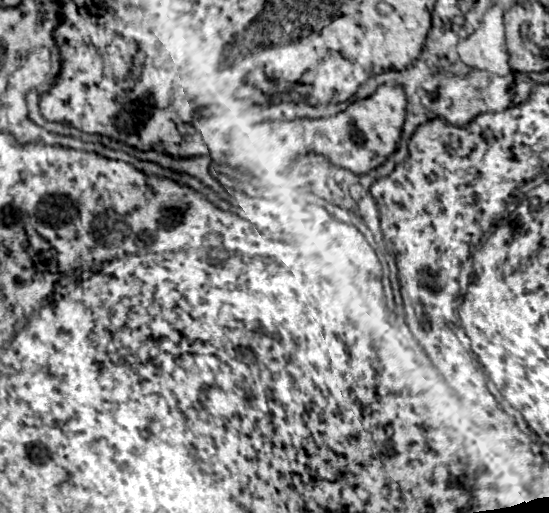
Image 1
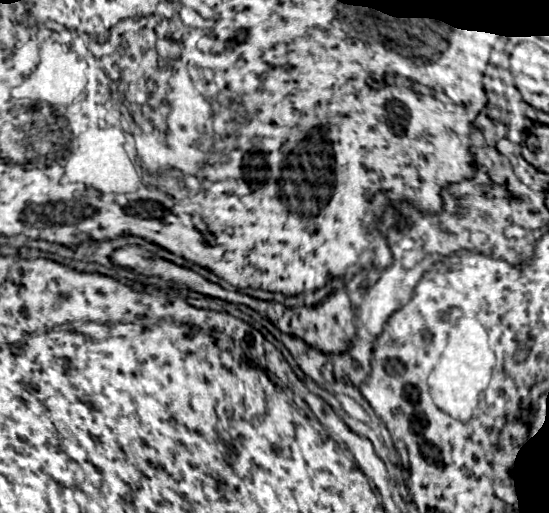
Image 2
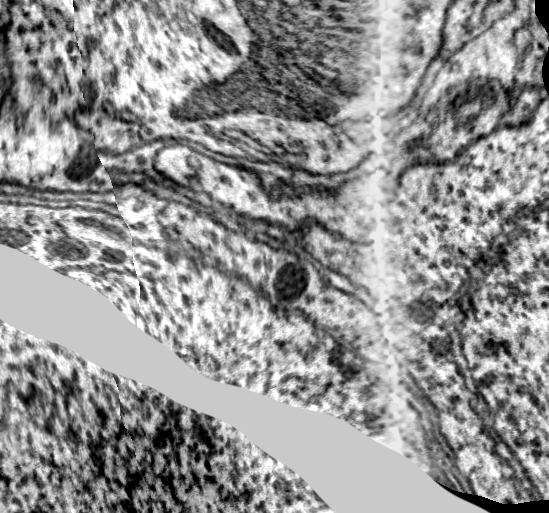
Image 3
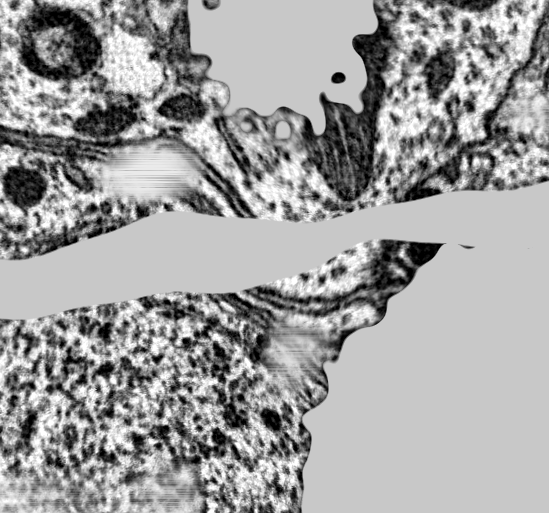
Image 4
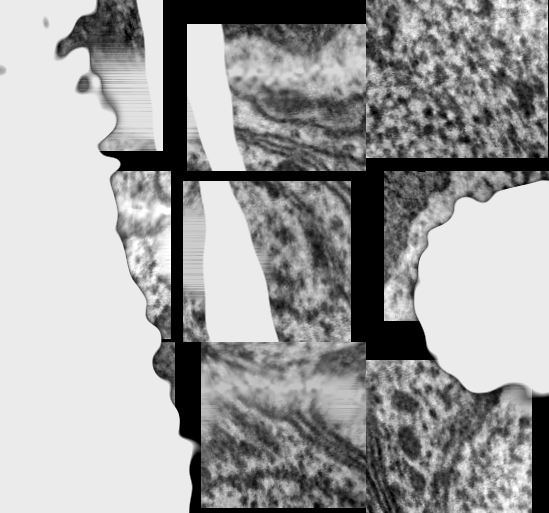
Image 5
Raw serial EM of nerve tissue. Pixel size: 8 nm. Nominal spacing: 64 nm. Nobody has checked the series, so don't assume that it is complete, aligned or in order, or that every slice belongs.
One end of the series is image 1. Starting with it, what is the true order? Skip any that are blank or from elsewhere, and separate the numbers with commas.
1, 3, 5, 4, 2

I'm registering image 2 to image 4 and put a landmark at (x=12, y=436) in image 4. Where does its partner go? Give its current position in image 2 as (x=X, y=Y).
(x=10, y=464)

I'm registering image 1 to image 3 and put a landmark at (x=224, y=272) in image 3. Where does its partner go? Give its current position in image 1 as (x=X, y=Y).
(x=262, y=260)

